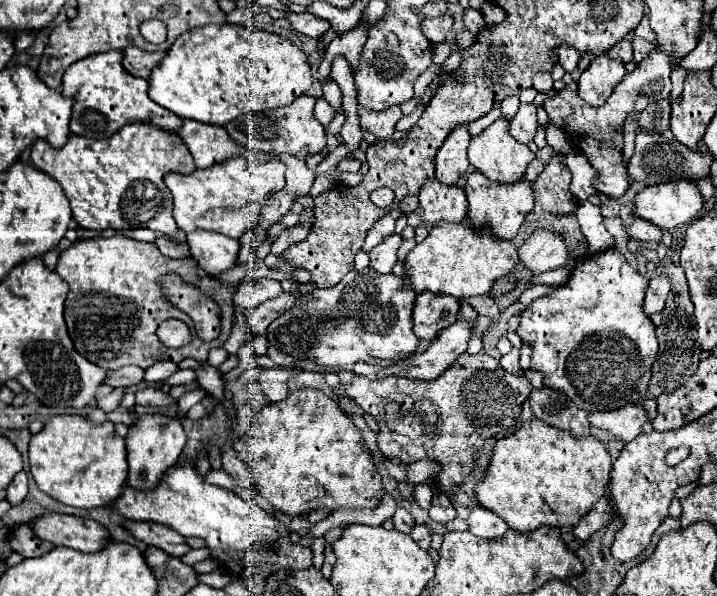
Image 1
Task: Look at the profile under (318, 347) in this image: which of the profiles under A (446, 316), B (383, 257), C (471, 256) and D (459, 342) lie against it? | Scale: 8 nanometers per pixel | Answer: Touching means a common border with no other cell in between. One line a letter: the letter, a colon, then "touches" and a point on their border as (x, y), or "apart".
A: touches (411, 321)
B: touches (379, 272)
C: touches (409, 285)
D: touches (384, 365)

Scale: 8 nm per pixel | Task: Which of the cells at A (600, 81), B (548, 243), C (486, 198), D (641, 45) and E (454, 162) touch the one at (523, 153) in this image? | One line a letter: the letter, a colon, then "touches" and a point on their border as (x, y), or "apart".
A: apart
B: apart
C: touches (495, 181)
D: apart
E: touches (467, 152)

